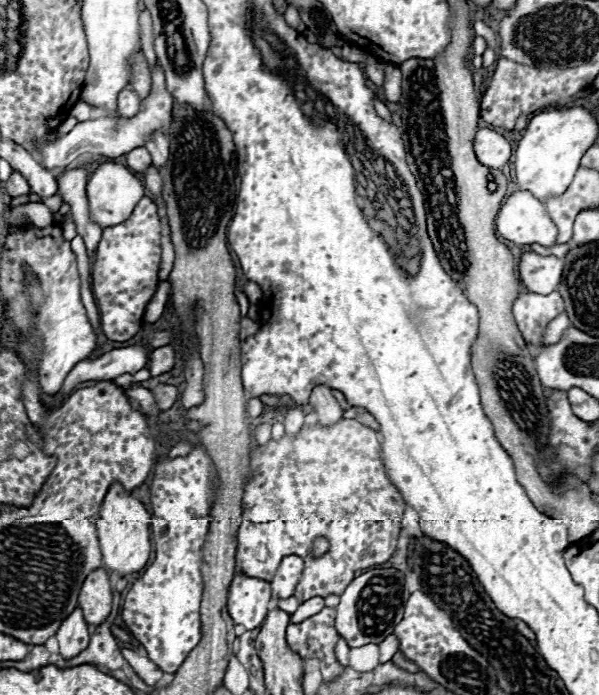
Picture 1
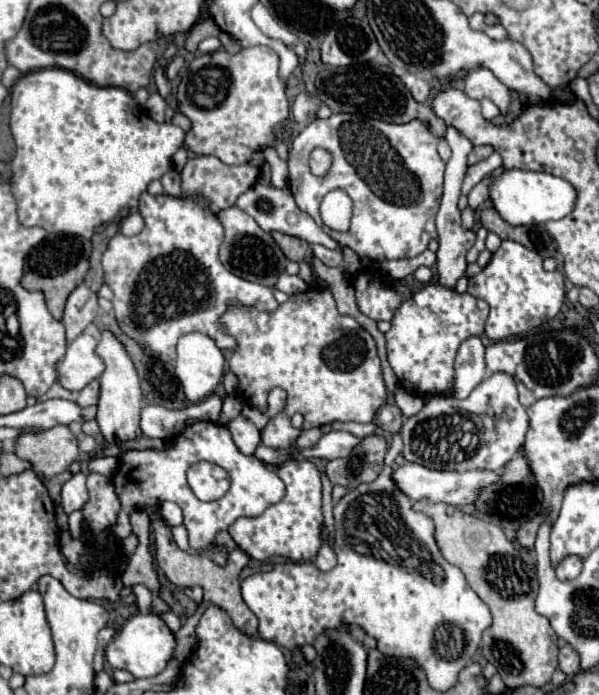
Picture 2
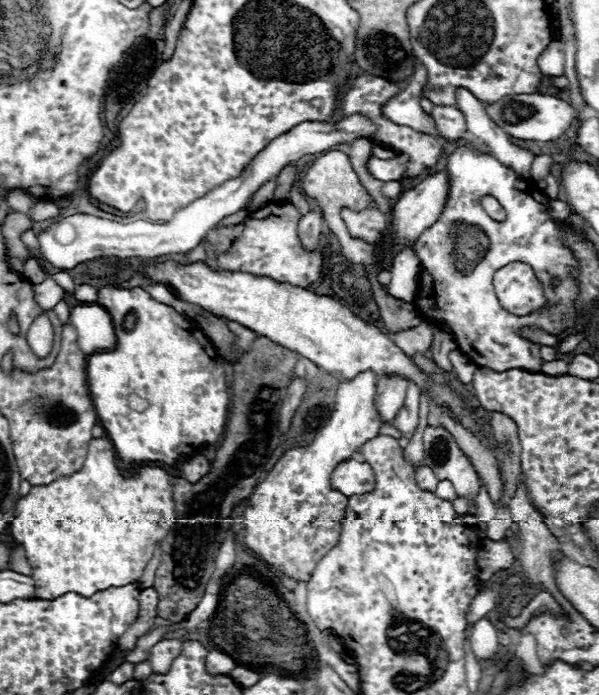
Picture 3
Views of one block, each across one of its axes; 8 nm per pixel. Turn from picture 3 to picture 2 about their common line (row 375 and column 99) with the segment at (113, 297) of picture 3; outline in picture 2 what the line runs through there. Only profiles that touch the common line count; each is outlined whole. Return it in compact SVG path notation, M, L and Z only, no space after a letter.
M64 68L34 70L34 72L22 76L12 86L10 94L12 94L10 130L12 130L14 142L16 142L16 154L14 154L14 160L10 162L10 170L12 170L10 188L12 188L12 194L14 194L16 202L18 202L18 220L20 220L22 226L40 226L40 228L44 228L48 232L66 232L66 234L92 238L92 228L112 222L120 210L130 210L130 208L138 206L140 194L148 188L148 184L152 180L162 178L172 168L172 156L184 144L184 130L182 128L174 126L172 122L164 122L164 124L154 122L148 114L144 114L134 104L134 98L132 98L130 92L126 92L122 88L112 88L112 86L110 88L100 88L100 86L88 84L86 80L82 80L80 76L76 76L76 74L72 74L70 70L64 70Z

